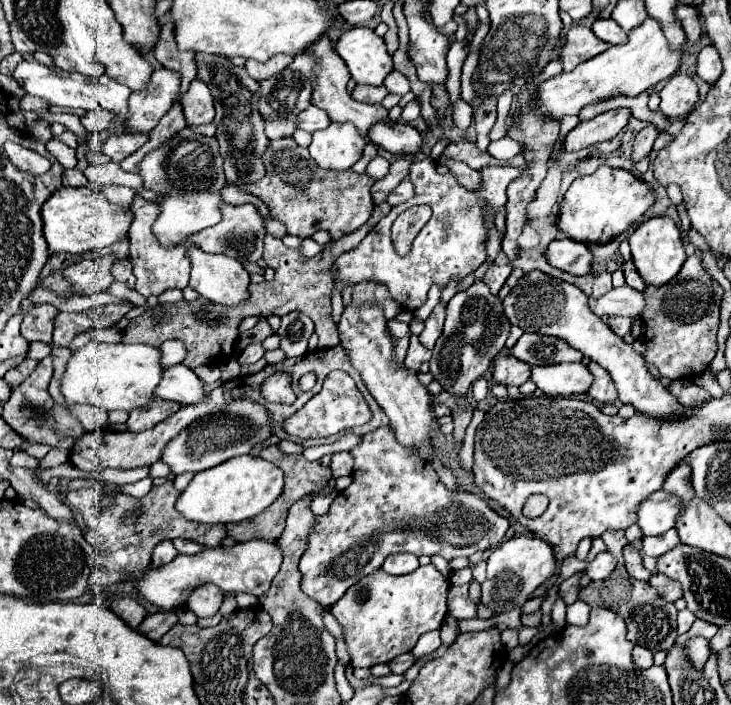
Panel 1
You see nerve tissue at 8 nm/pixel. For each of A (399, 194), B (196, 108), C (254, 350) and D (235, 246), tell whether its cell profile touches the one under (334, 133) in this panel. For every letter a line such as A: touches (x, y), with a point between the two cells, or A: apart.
A: apart
B: apart
C: apart
D: apart

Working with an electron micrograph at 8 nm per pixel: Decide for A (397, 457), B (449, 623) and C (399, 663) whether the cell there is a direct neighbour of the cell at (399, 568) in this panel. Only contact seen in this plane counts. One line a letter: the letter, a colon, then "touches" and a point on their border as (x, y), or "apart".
A: touches (398, 552)
B: apart
C: apart

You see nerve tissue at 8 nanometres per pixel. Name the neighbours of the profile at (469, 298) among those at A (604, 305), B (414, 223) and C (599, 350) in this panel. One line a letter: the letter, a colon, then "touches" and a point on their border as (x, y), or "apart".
A: apart
B: apart
C: touches (505, 313)

